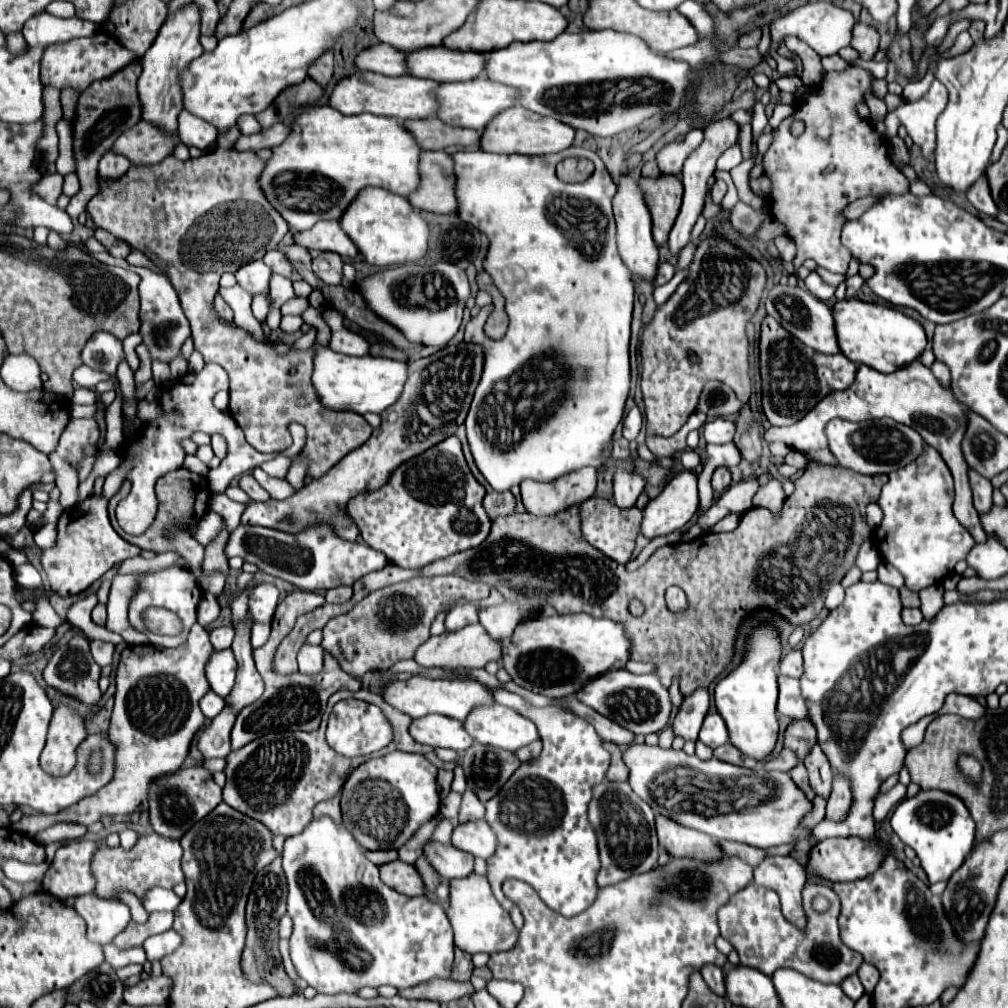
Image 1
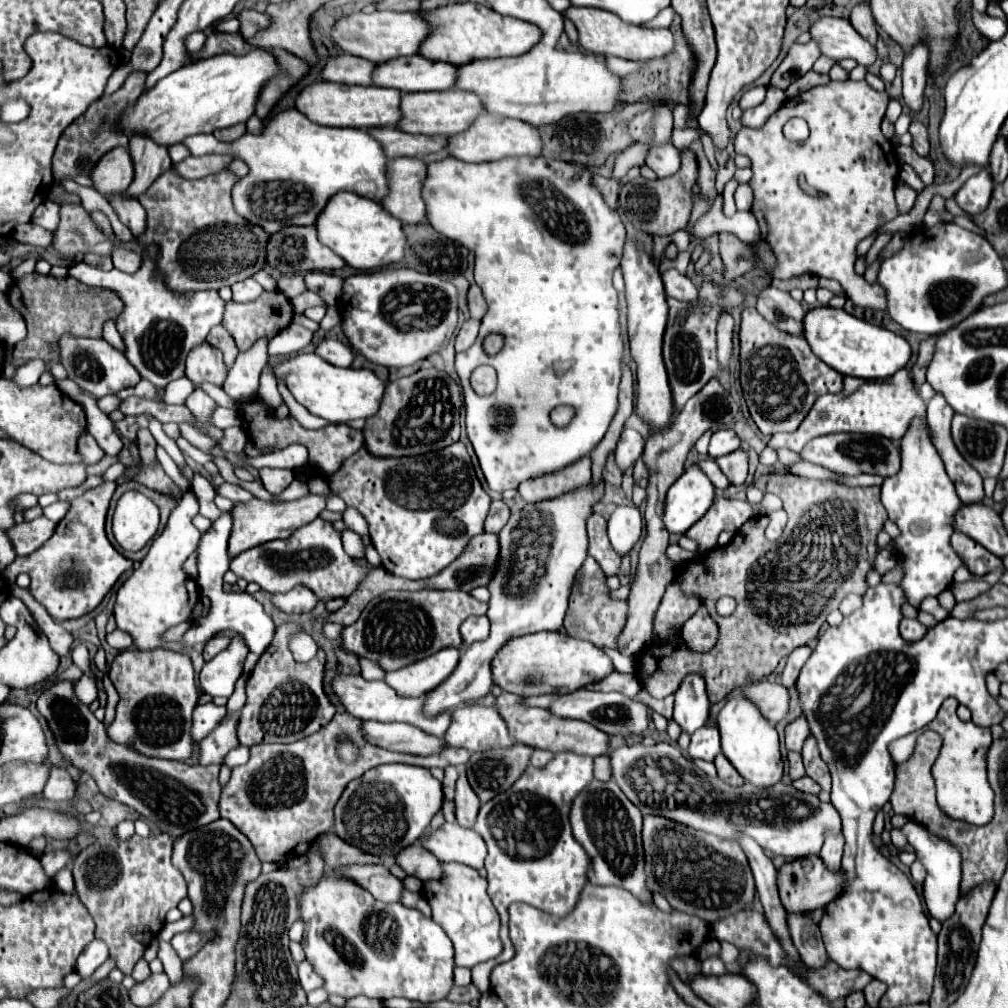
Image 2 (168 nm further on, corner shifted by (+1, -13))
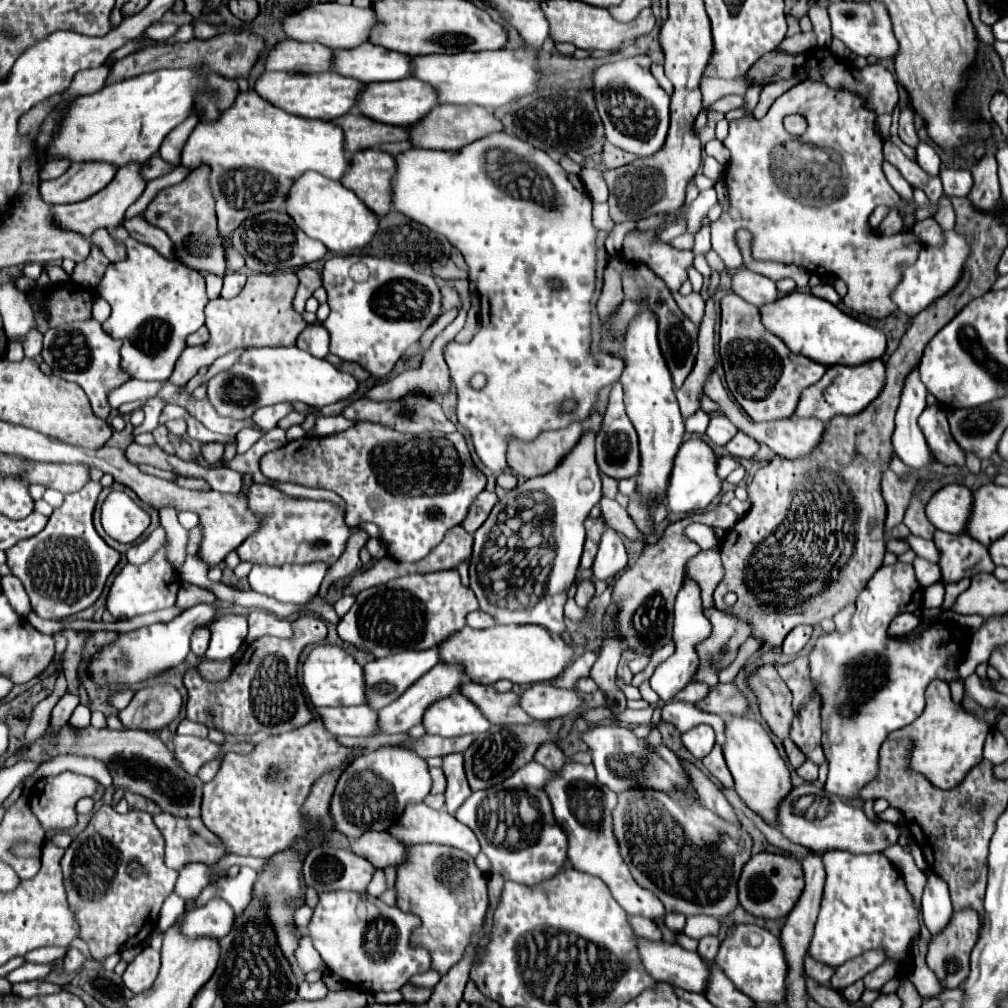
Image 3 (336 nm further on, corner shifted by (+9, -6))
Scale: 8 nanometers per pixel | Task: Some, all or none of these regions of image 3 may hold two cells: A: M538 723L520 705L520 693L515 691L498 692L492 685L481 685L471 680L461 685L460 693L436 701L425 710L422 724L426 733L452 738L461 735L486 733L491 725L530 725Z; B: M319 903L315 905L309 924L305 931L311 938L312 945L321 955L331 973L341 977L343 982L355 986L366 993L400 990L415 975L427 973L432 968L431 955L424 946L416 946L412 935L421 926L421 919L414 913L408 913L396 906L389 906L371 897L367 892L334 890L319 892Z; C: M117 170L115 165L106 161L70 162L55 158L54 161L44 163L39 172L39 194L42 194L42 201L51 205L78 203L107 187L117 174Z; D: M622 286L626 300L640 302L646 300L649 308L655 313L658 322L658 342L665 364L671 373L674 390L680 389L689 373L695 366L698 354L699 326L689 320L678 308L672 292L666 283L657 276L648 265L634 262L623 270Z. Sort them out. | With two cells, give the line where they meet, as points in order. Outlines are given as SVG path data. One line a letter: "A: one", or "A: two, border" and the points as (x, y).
A: two, border (460, 693), (463, 693), (491, 724)
B: one
C: two, border (71, 162), (60, 175), (55, 178), (41, 180)
D: one

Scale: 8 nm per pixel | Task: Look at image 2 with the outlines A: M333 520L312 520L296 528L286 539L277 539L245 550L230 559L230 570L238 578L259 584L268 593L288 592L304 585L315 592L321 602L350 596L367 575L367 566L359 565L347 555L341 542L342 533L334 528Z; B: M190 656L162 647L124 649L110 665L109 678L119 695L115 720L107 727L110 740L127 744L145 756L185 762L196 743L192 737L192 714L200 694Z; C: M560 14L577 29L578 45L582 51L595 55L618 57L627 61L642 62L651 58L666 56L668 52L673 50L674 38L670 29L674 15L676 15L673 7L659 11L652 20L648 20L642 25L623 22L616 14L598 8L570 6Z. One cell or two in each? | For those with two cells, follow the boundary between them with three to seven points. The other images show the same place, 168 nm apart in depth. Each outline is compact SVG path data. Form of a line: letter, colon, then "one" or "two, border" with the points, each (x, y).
A: one
B: one
C: two, border (641, 25), (655, 27), (669, 28)

